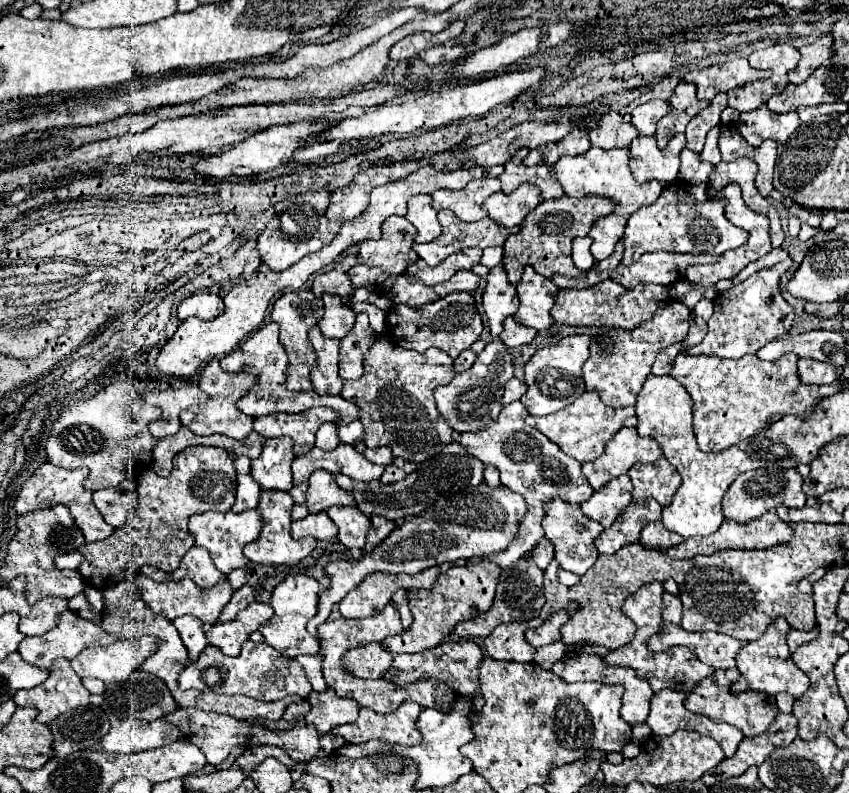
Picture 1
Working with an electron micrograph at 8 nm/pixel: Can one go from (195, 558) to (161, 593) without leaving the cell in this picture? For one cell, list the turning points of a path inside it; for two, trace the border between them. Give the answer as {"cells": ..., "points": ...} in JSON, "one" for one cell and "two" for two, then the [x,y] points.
{"cells":"two","points":[[140,573],[161,583],[180,583],[180,580],[190,579],[201,591],[211,591],[212,588],[215,588],[227,579]]}

